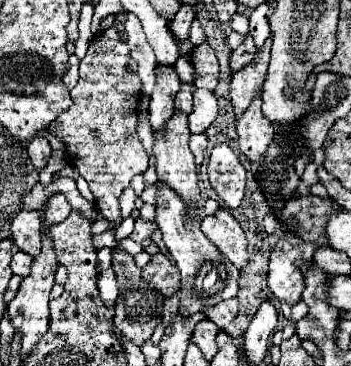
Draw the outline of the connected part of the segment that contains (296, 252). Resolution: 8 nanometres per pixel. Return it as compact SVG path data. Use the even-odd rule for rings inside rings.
M286 233L270 253L268 289L270 293L288 305L296 305L304 291L304 275L298 269L298 261L312 261L312 253L318 249L314 243L302 243L292 233Z

